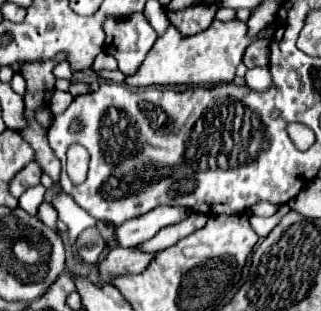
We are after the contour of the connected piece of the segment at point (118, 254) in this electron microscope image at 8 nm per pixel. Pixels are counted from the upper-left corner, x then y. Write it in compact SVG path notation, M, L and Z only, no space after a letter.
M115 248L99 264L101 282L107 282L111 276L139 274L153 262L153 258L155 258L153 252L143 252L139 248Z

